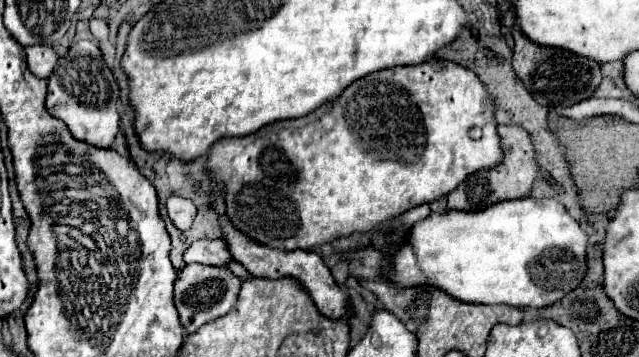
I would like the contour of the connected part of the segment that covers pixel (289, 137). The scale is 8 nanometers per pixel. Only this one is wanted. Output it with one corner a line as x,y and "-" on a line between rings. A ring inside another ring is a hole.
432,58
418,66
398,66
398,68
388,68
384,72
374,72
372,76
364,76
362,80
350,84
350,88
346,88
338,100
334,100
332,104
320,106
318,110
310,112
304,118
274,122
274,124
264,126
258,132
242,136
242,138
220,138
210,148
206,166
218,180
224,182
228,218
240,232
244,232
252,240
272,246
272,248
314,250
330,240
336,240
338,236
370,232
376,224
382,224
394,216
400,216
402,212
406,212
410,208
416,208
420,204
430,204
442,196
448,196
454,190
454,186
458,186
458,184
462,184
462,180
466,180
466,176
470,176
478,170
492,168
494,164
500,164
502,162
502,144
500,144
500,136
498,136
498,122
494,116
494,110
496,110
494,98
490,96
490,92
486,92
486,84
482,84
482,80
478,80
478,76
472,70
458,66
454,62
448,62
448,60
-
474,130
478,132
476,138
472,136

